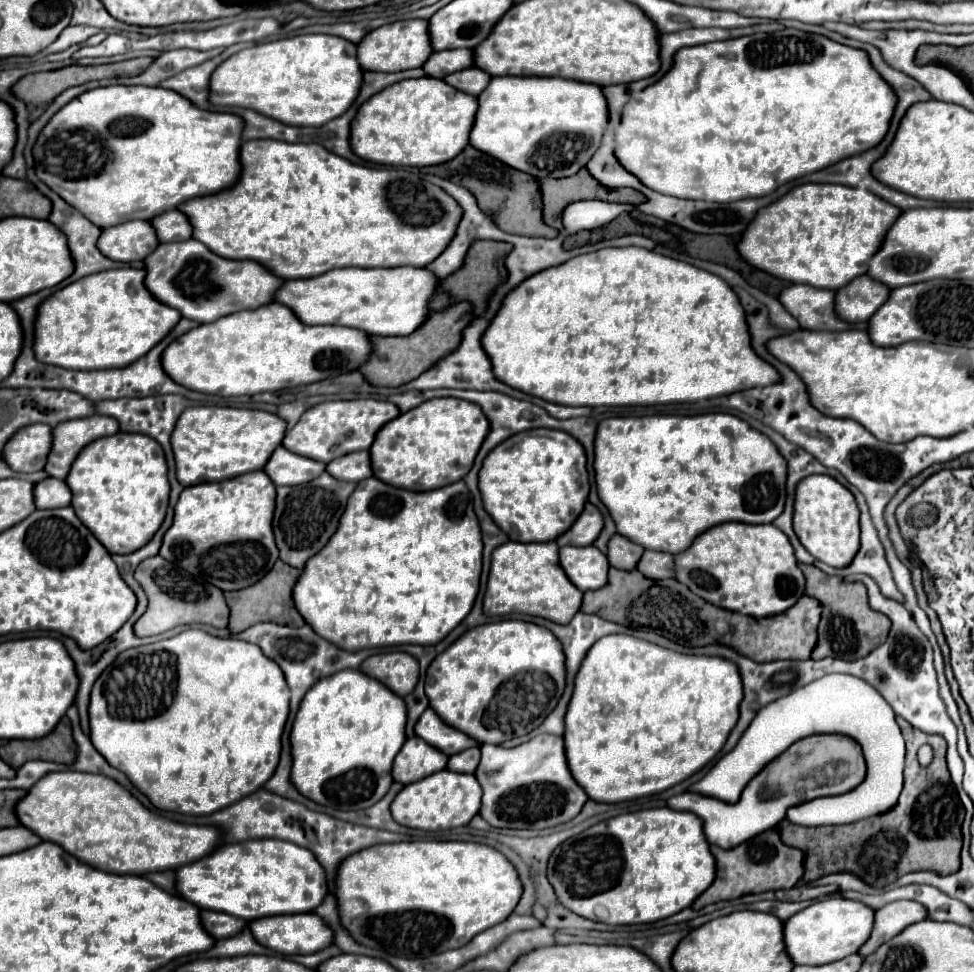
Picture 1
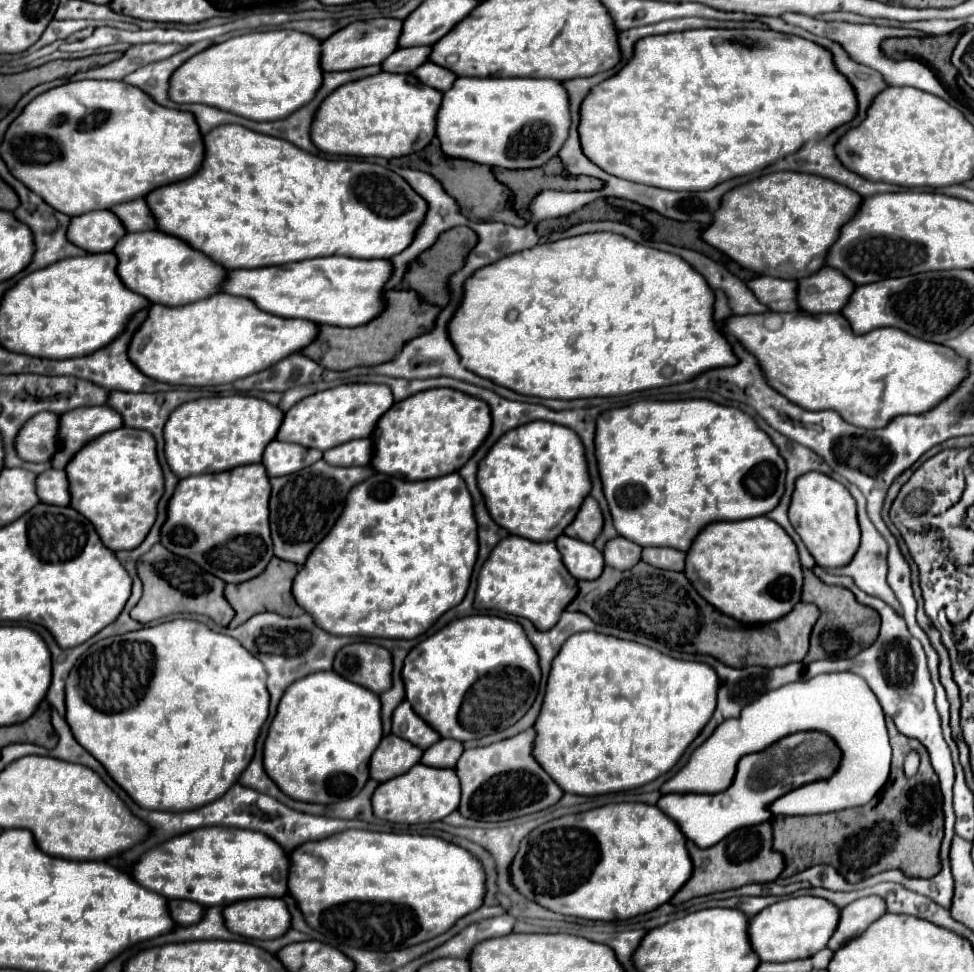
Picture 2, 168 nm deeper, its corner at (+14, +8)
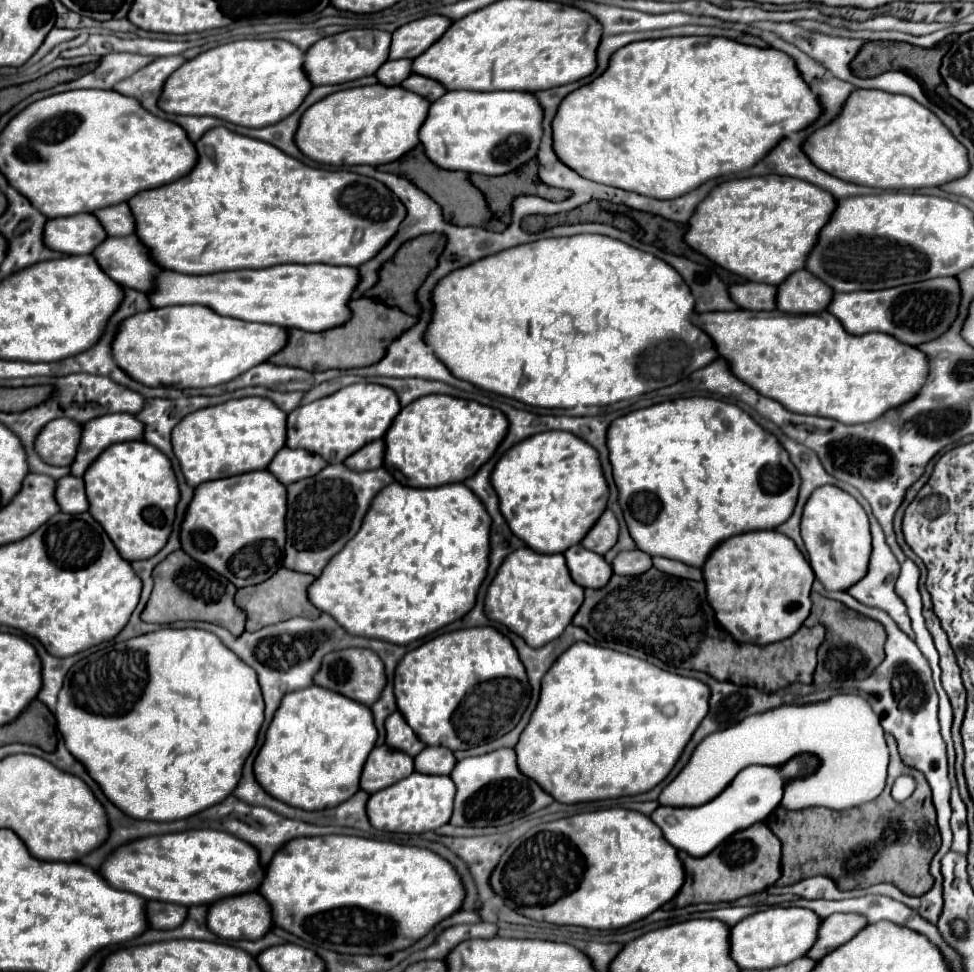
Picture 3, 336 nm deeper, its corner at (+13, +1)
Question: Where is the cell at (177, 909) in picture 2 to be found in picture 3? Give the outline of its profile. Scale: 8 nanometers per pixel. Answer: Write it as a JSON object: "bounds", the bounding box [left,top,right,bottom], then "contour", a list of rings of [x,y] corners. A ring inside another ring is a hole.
{"bounds":[147,901,187,929],"contour":[[[161,901],[147,903],[147,919],[151,929],[175,929],[187,919],[187,909],[183,905],[169,905]]]}

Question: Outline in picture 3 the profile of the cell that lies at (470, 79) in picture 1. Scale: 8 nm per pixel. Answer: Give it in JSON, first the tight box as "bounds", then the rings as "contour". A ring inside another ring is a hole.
{"bounds":[401,73,447,101],"contour":[[[417,73],[409,75],[401,85],[405,89],[409,89],[409,91],[413,91],[413,93],[425,97],[425,99],[429,99],[429,101],[437,101],[447,91],[439,81],[429,79],[429,77],[423,77],[423,75],[417,75]]]}

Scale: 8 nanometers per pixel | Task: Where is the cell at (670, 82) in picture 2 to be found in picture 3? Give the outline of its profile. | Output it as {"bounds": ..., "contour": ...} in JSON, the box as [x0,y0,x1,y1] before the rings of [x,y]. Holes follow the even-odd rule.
{"bounds":[553,37,821,199],"contour":[[[669,37],[669,39],[651,39],[651,41],[637,41],[621,47],[613,53],[607,71],[597,77],[593,83],[583,85],[581,89],[569,93],[565,101],[561,101],[561,109],[557,111],[557,117],[553,119],[553,137],[555,137],[555,149],[557,155],[565,161],[565,165],[573,165],[581,177],[589,177],[591,181],[621,187],[625,191],[635,191],[647,197],[657,199],[673,199],[681,197],[699,185],[703,185],[709,179],[723,177],[727,173],[737,173],[751,169],[757,161],[761,161],[773,147],[779,145],[785,137],[809,127],[821,117],[821,101],[817,93],[805,83],[801,77],[801,71],[797,69],[797,63],[787,53],[781,53],[773,47],[755,47],[737,43],[733,39],[725,37]]]}

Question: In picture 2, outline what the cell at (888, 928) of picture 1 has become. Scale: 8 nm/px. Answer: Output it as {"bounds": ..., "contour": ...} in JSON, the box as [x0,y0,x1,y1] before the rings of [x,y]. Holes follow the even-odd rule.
{"bounds":[826,896,886,950],"contour":[[[878,896],[858,898],[856,902],[852,902],[840,910],[838,926],[826,946],[830,950],[838,950],[848,940],[862,934],[868,928],[868,924],[878,920],[882,914],[886,914],[886,904],[882,898],[878,898]]]}

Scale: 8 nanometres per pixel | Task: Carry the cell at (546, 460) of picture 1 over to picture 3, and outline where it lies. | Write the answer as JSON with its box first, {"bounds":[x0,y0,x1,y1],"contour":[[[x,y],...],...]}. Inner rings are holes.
{"bounds":[491,431,609,553],"contour":[[[545,431],[513,445],[497,461],[491,473],[491,485],[499,497],[499,509],[509,529],[537,553],[563,553],[569,545],[577,545],[605,511],[609,487],[603,477],[597,451],[567,431]]]}

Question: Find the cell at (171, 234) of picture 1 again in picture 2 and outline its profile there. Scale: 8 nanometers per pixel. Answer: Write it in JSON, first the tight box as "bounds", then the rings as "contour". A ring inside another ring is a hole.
{"bounds":[112,198,156,232],"contour":[[[138,198],[136,202],[124,202],[120,206],[112,206],[112,212],[120,218],[120,222],[124,222],[124,228],[128,232],[156,230],[156,222],[154,222],[144,198]]]}

